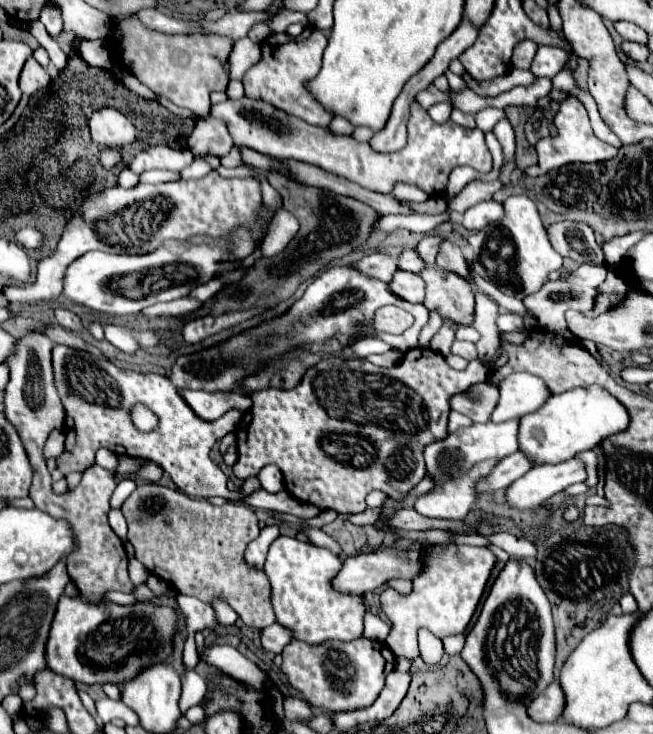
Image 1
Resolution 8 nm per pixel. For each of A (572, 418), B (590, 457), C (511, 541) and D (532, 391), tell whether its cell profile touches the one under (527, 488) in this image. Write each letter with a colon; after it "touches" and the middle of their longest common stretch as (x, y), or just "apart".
A: touches (553, 463)
B: touches (583, 466)
C: apart
D: apart

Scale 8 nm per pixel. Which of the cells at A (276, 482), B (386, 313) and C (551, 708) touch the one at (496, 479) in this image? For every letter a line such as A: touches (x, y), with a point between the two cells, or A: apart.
A: apart
B: apart
C: apart

